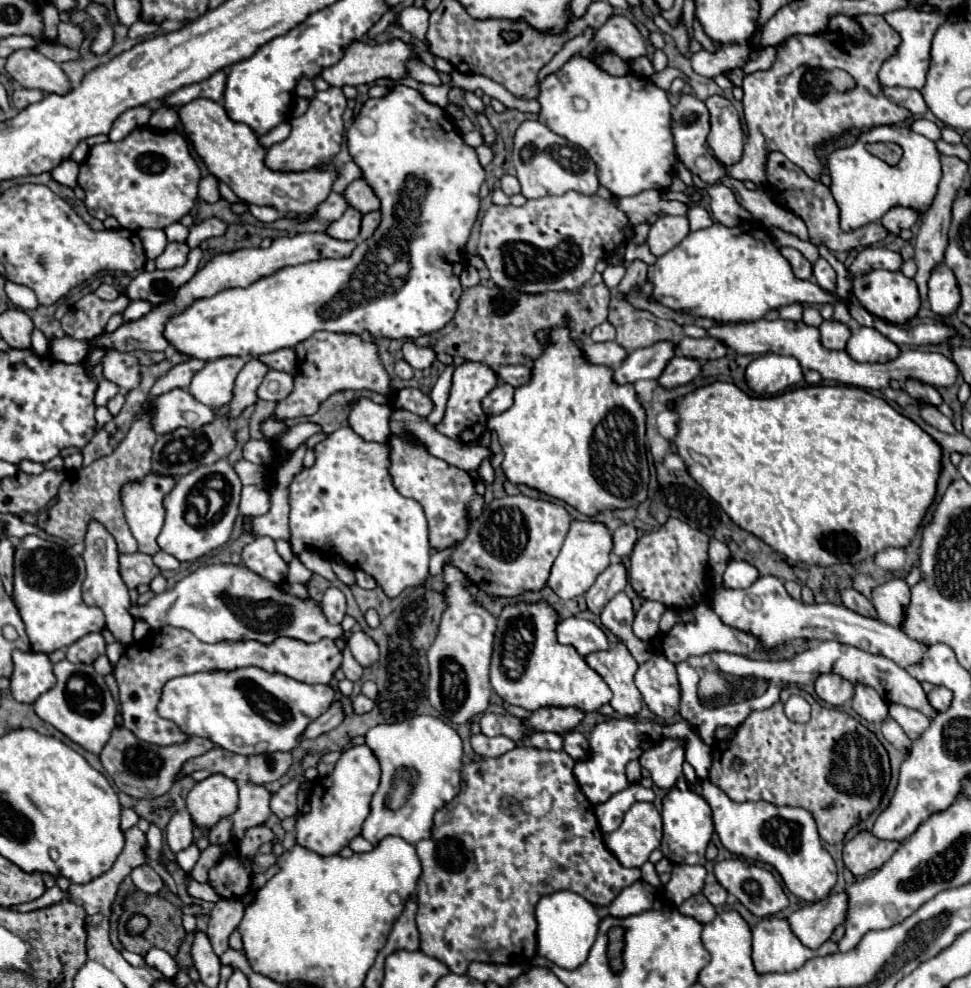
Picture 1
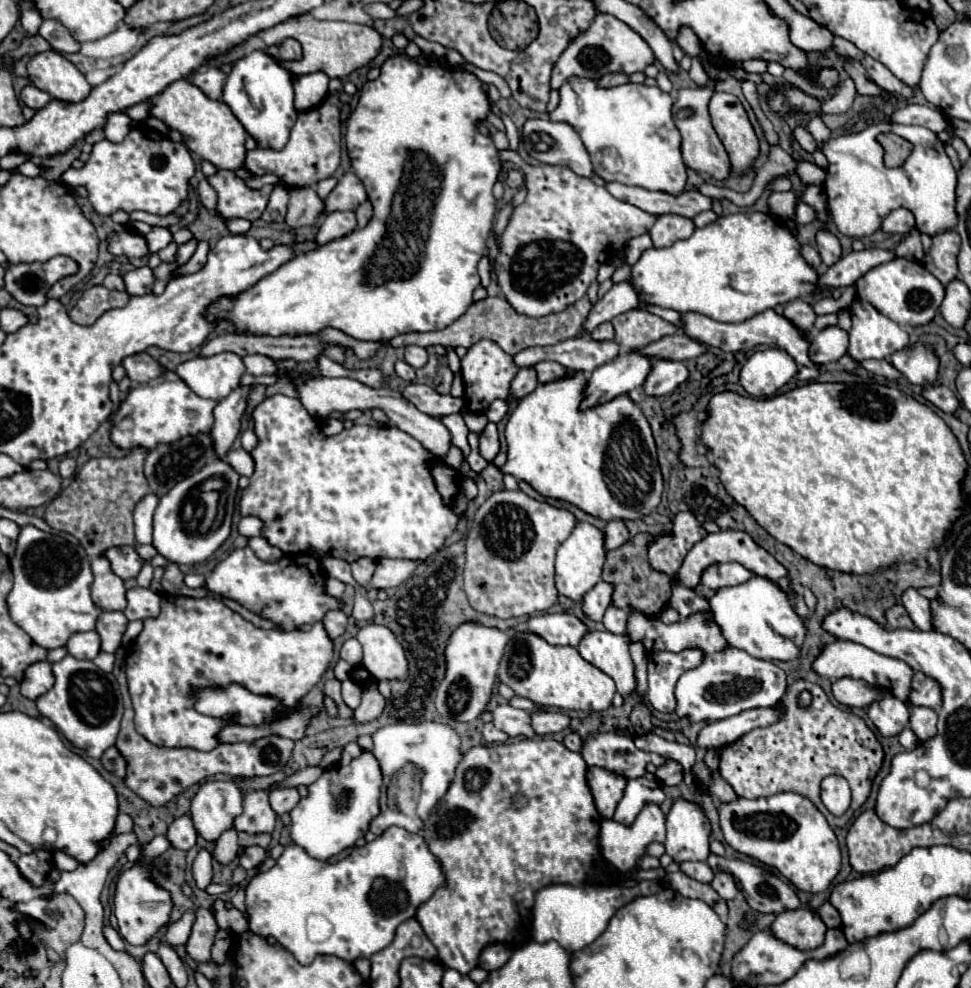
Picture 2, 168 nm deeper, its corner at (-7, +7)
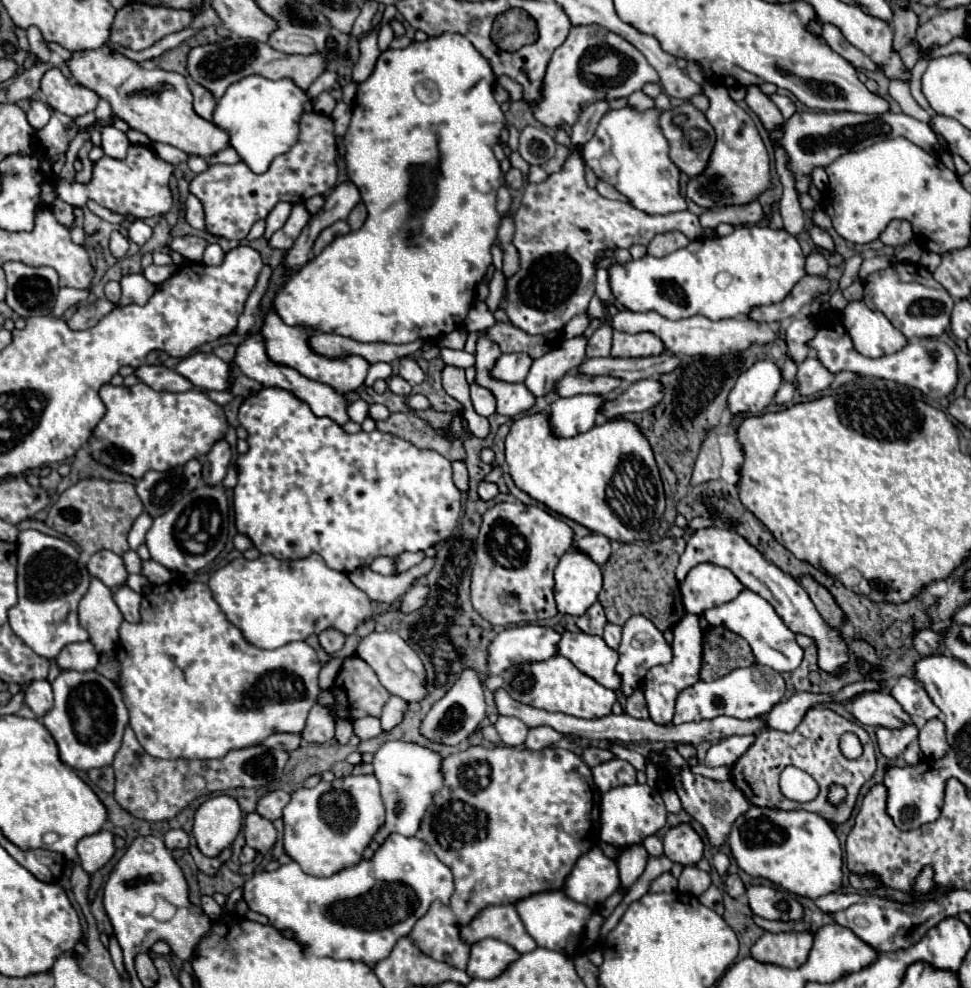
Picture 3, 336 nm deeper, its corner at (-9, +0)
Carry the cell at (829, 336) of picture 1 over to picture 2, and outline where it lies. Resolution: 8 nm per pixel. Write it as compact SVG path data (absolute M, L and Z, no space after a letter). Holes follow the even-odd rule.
M827 326L811 338L811 360L815 364L837 362L847 352L847 332L839 326Z

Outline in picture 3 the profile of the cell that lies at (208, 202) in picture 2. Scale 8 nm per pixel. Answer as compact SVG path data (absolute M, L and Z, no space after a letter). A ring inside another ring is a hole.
M187 195L185 199L185 221L199 231L205 229L205 215L201 213L201 201L197 201L197 197L193 195Z

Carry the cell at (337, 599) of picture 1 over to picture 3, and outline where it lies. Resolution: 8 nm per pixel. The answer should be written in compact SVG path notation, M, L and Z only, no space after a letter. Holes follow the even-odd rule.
M329 629L329 631L323 631L323 633L319 635L319 643L321 643L321 647L323 647L329 655L333 655L333 653L337 653L337 651L343 647L345 635Z

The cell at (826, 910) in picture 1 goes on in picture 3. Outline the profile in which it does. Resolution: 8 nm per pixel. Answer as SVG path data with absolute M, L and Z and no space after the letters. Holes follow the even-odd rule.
M763 933L751 947L749 957L759 963L773 963L787 969L797 969L807 961L813 945L811 933Z

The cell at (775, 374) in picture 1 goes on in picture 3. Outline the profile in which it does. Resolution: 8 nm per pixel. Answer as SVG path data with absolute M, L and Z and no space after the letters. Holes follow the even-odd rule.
M757 361L757 365L741 373L727 397L731 415L761 413L773 401L781 381L781 371L777 365L773 365L773 361Z

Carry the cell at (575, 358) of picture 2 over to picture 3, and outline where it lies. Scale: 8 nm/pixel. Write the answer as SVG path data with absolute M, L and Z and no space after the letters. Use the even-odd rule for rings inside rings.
M503 353L497 359L497 363L493 365L493 369L489 371L489 375L499 381L521 383L521 381L525 381L525 377L529 373L531 363L533 363L533 359L527 353Z

